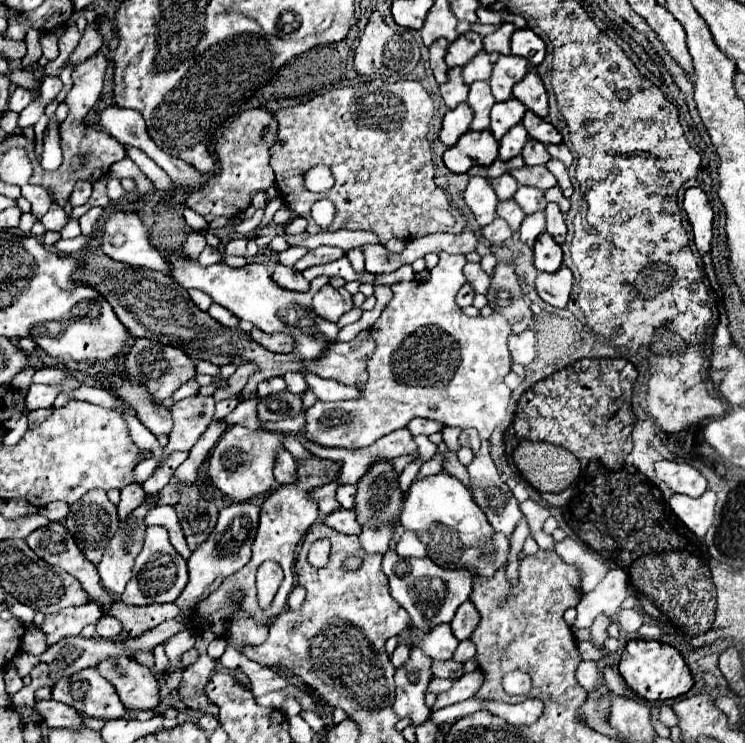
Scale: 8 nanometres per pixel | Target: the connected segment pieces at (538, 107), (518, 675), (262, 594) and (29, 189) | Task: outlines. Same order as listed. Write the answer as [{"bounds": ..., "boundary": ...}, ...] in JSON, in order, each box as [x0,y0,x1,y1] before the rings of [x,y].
[{"bounds":[513,70,547,116],"boundary":[[[529,70],[529,74],[513,88],[513,96],[521,100],[527,110],[535,112],[537,116],[547,116],[547,94],[543,88],[543,82],[535,70]]]},{"bounds":[501,670,531,696],"boundary":[[[519,670],[507,672],[507,674],[503,676],[501,684],[503,684],[503,690],[505,690],[509,696],[523,696],[523,694],[527,694],[527,692],[531,690],[531,678],[529,678],[529,674],[519,672]]]},{"bounds":[257,562,283,610],"boundary":[[[265,562],[257,570],[257,602],[265,610],[271,606],[277,588],[283,580],[283,570],[275,562]]]},{"bounds":[23,184,51,218],"boundary":[[[31,184],[23,186],[23,198],[27,198],[31,202],[31,212],[37,218],[41,218],[49,210],[51,198],[43,186],[31,186]]]}]

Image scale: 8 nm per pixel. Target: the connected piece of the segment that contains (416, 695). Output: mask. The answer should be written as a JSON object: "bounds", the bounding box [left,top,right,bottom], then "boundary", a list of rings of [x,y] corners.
{"bounds":[395,648,431,726],"boundary":[[[419,648],[411,650],[409,662],[395,672],[395,704],[399,718],[409,718],[411,726],[421,726],[429,720],[431,710],[425,706],[425,688],[431,680],[431,658],[423,656]]]}

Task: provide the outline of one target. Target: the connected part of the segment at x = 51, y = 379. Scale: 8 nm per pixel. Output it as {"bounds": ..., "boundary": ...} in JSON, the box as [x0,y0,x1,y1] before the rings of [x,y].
{"bounds":[33,366,81,408],"boundary":[[[63,366],[39,368],[33,376],[33,382],[41,382],[47,386],[61,386],[61,394],[55,398],[55,408],[65,406],[71,400],[71,392],[81,386],[81,382],[75,378],[73,370],[63,368]]]}

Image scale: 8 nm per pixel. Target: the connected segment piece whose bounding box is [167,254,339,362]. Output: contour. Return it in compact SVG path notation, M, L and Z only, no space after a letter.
M169 254L167 260L173 266L173 278L183 288L193 286L197 290L203 290L205 294L213 298L213 302L233 312L239 320L247 320L267 334L287 332L295 340L293 354L301 360L307 360L307 362L317 360L325 354L329 344L337 342L339 326L317 316L311 306L313 294L329 284L327 276L319 276L312 280L309 292L293 292L293 290L277 286L263 264L247 264L243 268L231 268L227 264L213 264L209 268L203 268L199 262L195 260L189 262L183 256L175 256L175 254Z

